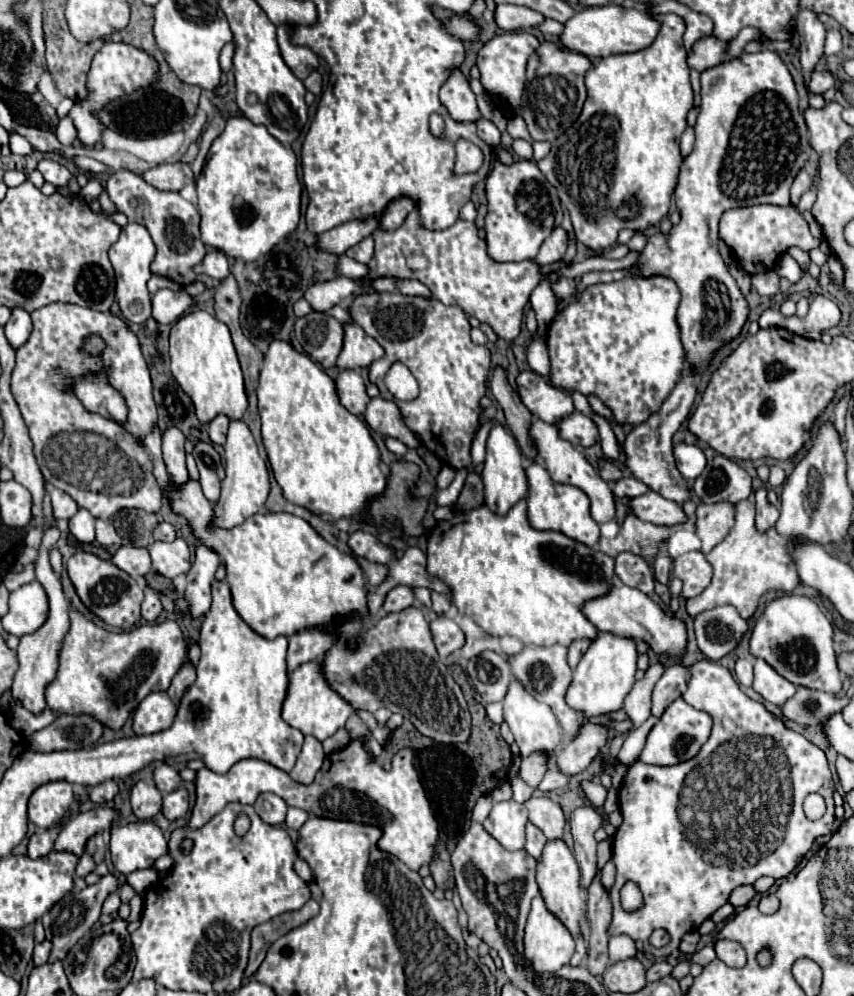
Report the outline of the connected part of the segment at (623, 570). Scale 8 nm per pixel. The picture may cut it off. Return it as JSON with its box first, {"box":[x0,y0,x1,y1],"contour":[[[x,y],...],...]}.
{"box":[616,553,654,595],"contour":[[[620,553],[616,557],[616,573],[622,579],[624,585],[636,587],[646,595],[652,595],[654,591],[654,575],[650,565],[634,553]]]}

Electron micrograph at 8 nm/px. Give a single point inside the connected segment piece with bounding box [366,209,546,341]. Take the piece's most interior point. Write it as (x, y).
(453, 264)

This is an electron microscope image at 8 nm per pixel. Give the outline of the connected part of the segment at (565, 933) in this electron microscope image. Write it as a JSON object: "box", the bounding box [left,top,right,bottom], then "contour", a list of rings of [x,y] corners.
{"box":[524,897,574,973],"contour":[[[542,897],[532,901],[526,921],[524,955],[536,973],[558,971],[568,965],[574,955],[574,939],[570,931],[544,907]]]}

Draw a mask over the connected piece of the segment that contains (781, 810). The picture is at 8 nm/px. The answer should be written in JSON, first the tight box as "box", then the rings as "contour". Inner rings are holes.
{"box":[608,659,834,959],"contour":[[[708,659],[694,663],[690,667],[684,701],[694,709],[706,711],[714,719],[710,739],[700,749],[698,757],[684,761],[682,765],[658,767],[642,761],[632,763],[618,791],[624,823],[618,827],[612,843],[616,883],[610,887],[614,917],[608,927],[608,935],[628,935],[634,941],[640,939],[644,943],[644,951],[656,959],[666,959],[678,951],[682,937],[696,931],[708,917],[712,917],[712,913],[728,901],[736,887],[756,883],[762,875],[770,875],[774,879],[790,875],[800,859],[810,851],[814,841],[828,835],[834,825],[834,783],[826,755],[804,735],[788,729],[784,721],[768,711],[760,701],[742,693],[726,667]],[[808,793],[820,793],[826,799],[826,813],[818,821],[808,821],[802,811],[802,801]],[[628,881],[636,883],[644,897],[642,907],[636,911],[626,911],[620,905],[620,889]],[[656,927],[670,931],[670,945],[654,949],[648,943],[648,937]]]}

